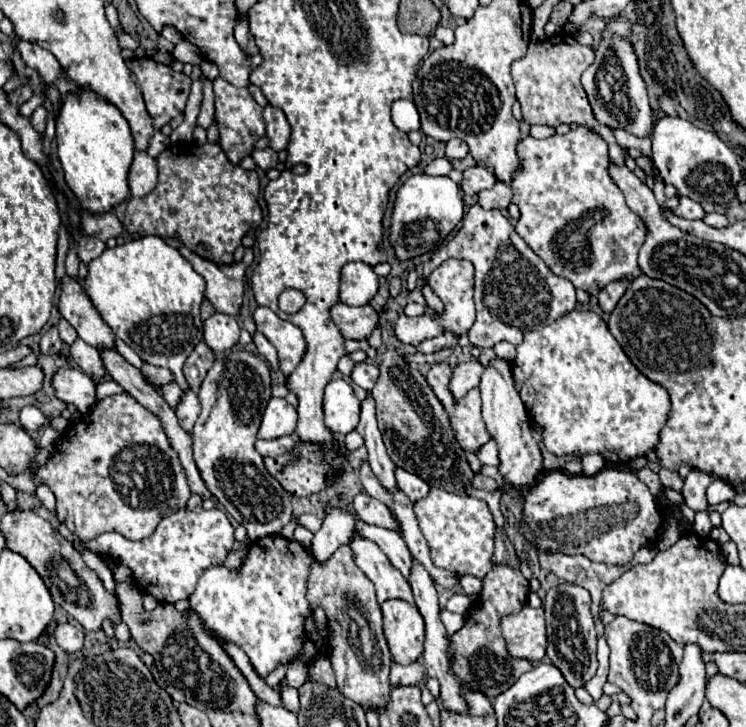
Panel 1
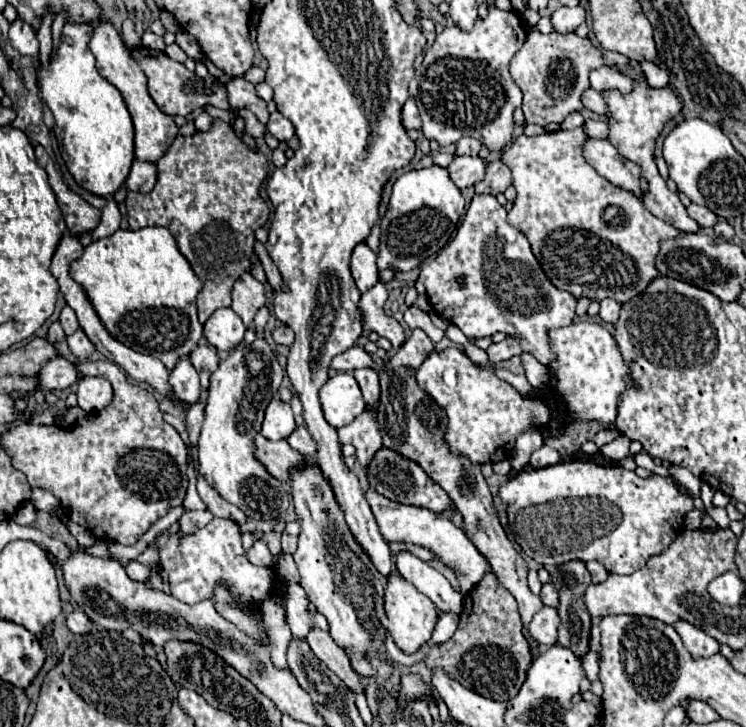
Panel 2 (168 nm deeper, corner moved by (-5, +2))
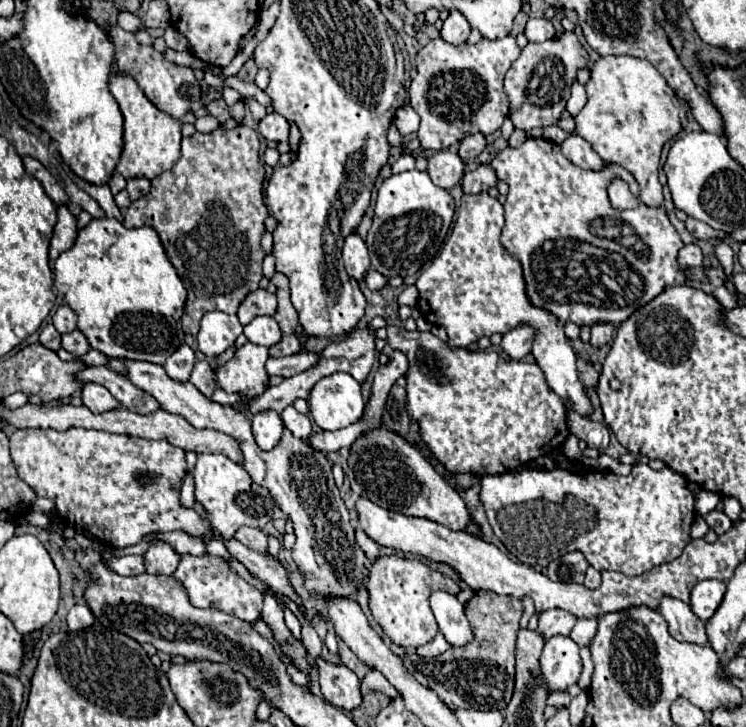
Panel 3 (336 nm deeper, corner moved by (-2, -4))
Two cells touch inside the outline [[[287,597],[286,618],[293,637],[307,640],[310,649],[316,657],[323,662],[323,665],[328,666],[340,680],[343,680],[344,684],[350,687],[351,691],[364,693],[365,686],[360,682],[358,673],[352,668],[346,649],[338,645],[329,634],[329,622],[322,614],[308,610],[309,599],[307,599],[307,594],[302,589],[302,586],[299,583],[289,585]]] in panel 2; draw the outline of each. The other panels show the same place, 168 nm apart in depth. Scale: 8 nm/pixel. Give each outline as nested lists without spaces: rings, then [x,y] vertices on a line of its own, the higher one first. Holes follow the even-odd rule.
[[[299,583],[289,585],[286,605],[286,618],[293,637],[305,639],[312,627],[329,631],[329,622],[320,613],[308,610],[309,599]]]
[[[312,627],[305,640],[323,665],[328,666],[346,686],[350,687],[351,691],[365,692],[365,686],[360,682],[358,673],[352,668],[346,649],[334,641],[329,631]]]

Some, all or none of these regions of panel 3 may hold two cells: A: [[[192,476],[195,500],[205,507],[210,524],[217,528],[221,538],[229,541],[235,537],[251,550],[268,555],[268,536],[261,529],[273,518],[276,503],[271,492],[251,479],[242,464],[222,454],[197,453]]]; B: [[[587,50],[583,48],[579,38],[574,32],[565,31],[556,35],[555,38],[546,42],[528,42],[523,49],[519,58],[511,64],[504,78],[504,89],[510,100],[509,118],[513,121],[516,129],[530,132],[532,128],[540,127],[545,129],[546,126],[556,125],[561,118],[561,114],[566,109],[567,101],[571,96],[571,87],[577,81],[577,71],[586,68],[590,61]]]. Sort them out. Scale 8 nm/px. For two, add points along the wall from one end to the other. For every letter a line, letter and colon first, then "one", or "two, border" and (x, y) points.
A: two, border (260, 529), (254, 526), (243, 525), (234, 532), (234, 536)
B: one

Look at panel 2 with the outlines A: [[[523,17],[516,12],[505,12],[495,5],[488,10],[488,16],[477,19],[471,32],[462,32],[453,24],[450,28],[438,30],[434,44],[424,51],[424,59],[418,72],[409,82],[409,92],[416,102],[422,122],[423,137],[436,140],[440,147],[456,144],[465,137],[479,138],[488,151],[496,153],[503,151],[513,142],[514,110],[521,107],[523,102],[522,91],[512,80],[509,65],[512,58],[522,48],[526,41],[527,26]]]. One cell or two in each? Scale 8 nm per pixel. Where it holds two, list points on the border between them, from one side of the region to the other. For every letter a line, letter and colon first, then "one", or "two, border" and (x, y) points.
A: one

